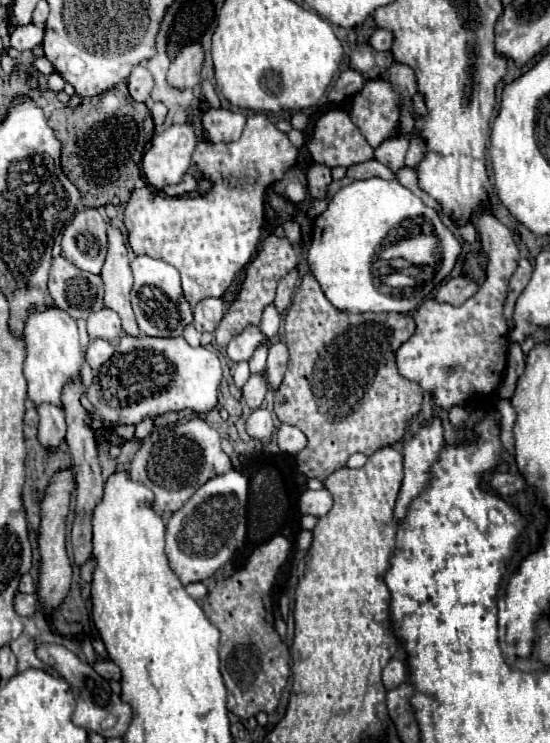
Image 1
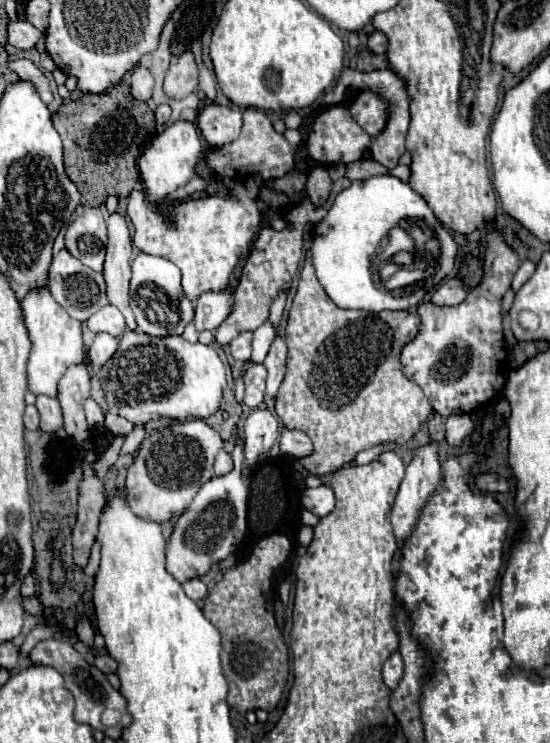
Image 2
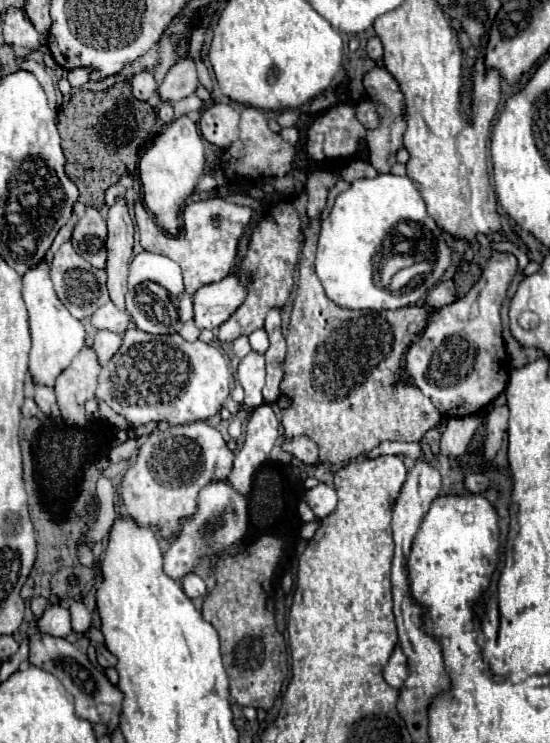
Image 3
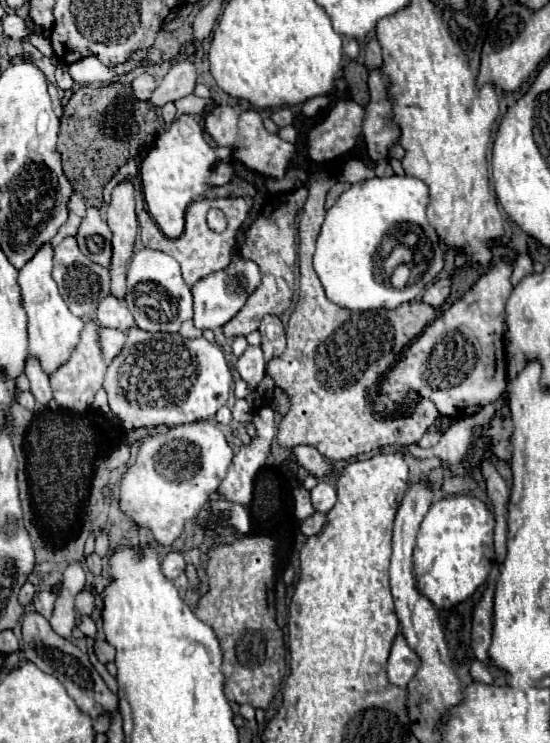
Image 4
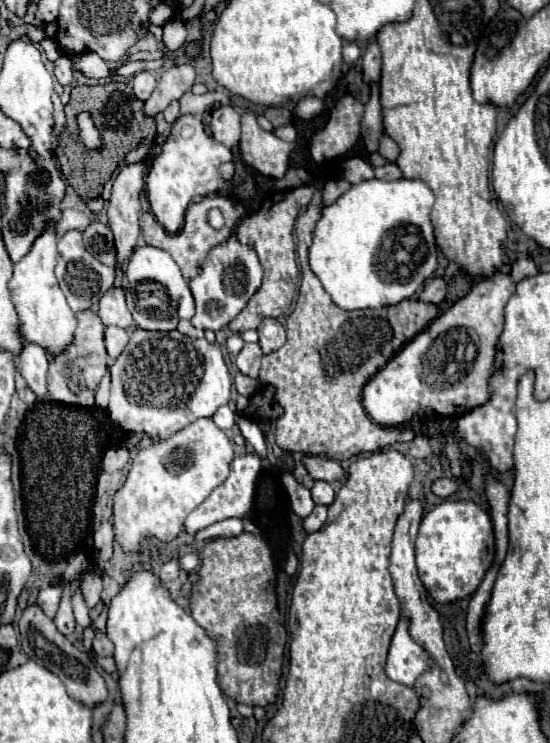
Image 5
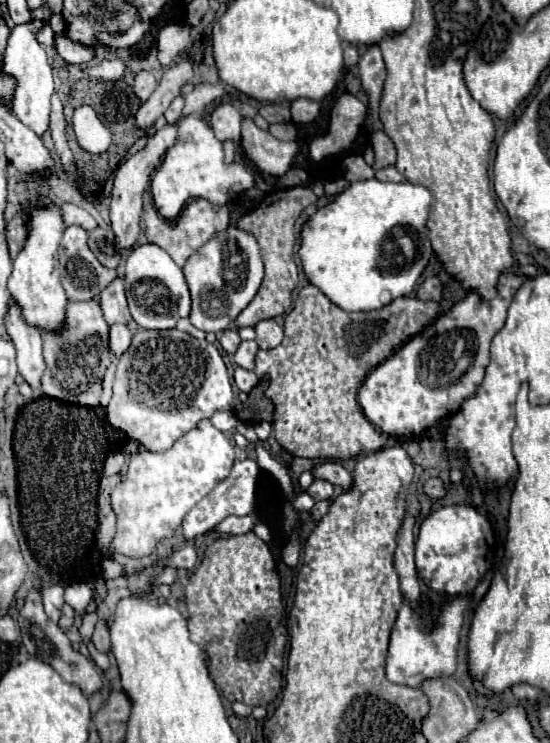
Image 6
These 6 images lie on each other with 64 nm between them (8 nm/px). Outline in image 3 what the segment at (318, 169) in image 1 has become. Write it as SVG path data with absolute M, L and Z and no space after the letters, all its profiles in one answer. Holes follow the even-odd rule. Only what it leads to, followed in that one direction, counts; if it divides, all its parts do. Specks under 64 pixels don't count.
M326 170L312 172L306 182L308 216L312 222L306 228L298 294L286 334L286 378L280 382L280 392L288 394L292 400L292 404L282 410L284 436L310 436L310 440L318 444L320 462L328 466L350 462L384 440L418 442L426 430L442 418L436 406L416 386L402 380L400 374L406 348L426 326L426 310L422 306L382 312L346 310L326 296L316 278L314 254L320 230L318 216L334 184L336 178Z

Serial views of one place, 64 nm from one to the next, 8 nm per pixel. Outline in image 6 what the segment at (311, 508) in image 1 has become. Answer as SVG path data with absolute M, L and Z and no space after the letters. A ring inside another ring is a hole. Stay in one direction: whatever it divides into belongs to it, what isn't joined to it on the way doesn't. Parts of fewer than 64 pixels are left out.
M314 480L314 484L308 488L308 494L314 500L332 500L334 494L334 486L326 480Z

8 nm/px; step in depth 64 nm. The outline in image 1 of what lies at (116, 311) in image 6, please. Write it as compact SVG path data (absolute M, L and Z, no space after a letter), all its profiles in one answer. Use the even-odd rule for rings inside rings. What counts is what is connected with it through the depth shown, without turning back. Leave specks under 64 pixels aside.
M102 308L98 312L94 312L92 316L88 316L86 320L86 328L88 328L88 336L90 340L96 338L104 338L104 340L116 340L122 334L120 328L120 318L114 310L110 308Z

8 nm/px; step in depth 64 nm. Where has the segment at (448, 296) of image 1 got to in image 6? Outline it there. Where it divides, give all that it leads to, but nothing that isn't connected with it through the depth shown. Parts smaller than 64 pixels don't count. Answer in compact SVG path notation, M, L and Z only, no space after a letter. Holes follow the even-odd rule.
M436 276L426 278L420 284L420 288L418 288L416 294L418 294L420 300L434 300L434 302L438 302L442 298L442 282Z

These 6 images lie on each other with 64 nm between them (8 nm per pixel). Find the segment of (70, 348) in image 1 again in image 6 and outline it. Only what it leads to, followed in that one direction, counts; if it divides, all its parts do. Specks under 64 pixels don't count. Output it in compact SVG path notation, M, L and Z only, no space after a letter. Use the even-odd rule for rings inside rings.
M40 196L36 202L28 204L26 208L30 214L30 222L28 222L30 234L24 244L24 250L14 260L14 270L8 278L8 290L28 326L36 330L60 334L66 328L66 304L68 304L58 274L58 242L64 234L60 208L46 196Z

